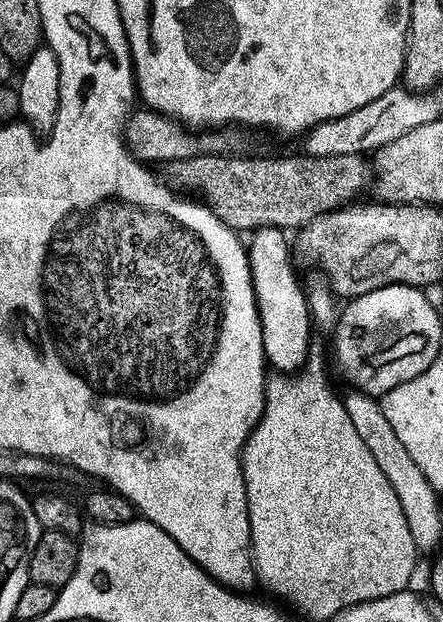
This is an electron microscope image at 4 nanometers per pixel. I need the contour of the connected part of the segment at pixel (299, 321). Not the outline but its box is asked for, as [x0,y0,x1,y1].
[247,225,315,373]

